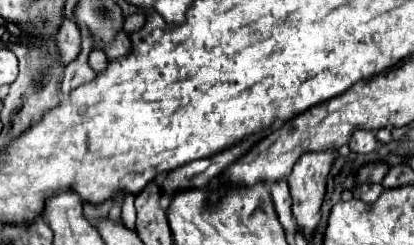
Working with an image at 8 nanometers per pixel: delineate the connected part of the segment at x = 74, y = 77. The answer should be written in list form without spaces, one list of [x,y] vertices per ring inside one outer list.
[[[88,39],[82,45],[80,55],[70,65],[66,65],[66,69],[64,69],[64,81],[62,81],[62,87],[60,87],[60,91],[64,95],[68,95],[72,89],[76,89],[76,87],[80,87],[84,83],[90,83],[96,77],[94,69],[88,65],[88,53],[90,53],[90,49],[92,49],[92,45],[90,45],[90,39]]]

